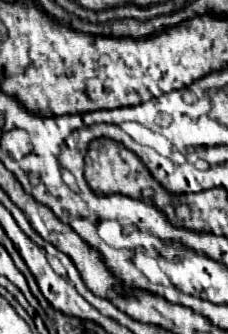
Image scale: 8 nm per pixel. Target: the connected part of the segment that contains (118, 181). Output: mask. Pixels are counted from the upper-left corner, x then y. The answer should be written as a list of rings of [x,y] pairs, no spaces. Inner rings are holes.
[[[94,139],[88,145],[88,153],[84,157],[86,169],[84,169],[84,177],[88,181],[88,185],[98,191],[100,195],[110,195],[110,193],[122,193],[122,195],[130,195],[134,199],[142,197],[142,189],[144,187],[152,187],[154,183],[158,183],[150,171],[146,169],[146,165],[140,161],[140,157],[136,153],[132,153],[130,149],[126,149],[122,143],[114,143],[112,139]]]

